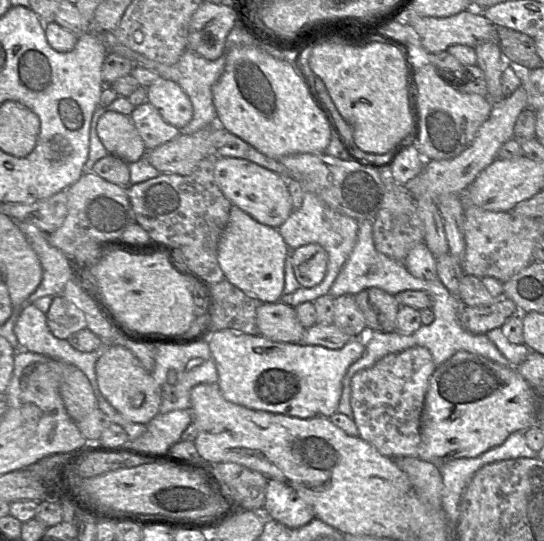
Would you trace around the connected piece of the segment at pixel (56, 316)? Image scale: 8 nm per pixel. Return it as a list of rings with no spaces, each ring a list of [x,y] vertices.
[[[62,295],[53,297],[45,314],[50,331],[59,339],[67,339],[71,334],[87,328],[83,311]]]

